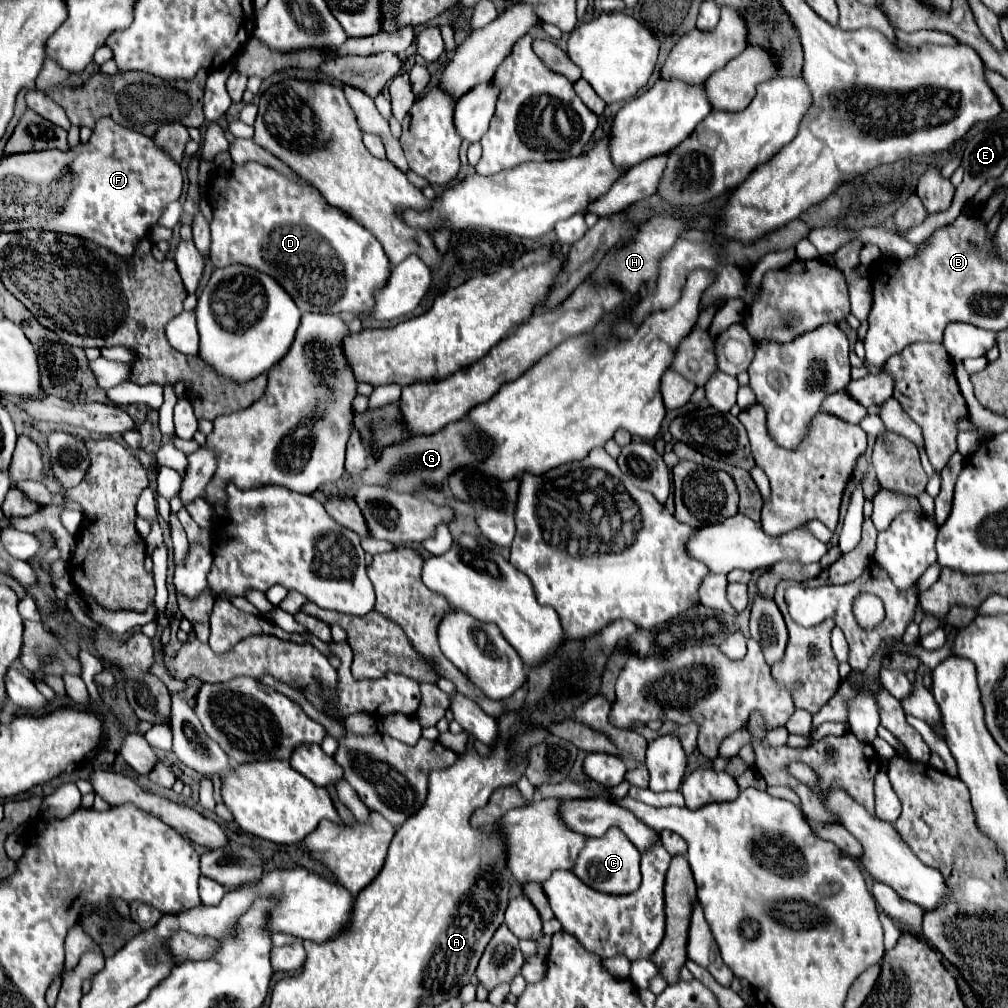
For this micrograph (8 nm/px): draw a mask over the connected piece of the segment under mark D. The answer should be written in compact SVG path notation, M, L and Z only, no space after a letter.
M247 162L245 166L233 166L229 172L223 174L215 174L209 180L209 202L213 208L213 220L211 220L211 262L215 268L223 268L229 264L245 264L251 266L255 270L261 270L269 276L273 276L289 294L291 298L297 302L297 306L301 308L301 312L321 312L321 314L341 314L341 312L353 312L353 314L365 314L369 312L369 306L373 306L373 290L377 290L377 286L385 286L385 278L389 278L389 270L391 270L391 262L389 258L385 258L385 250L381 250L381 244L377 242L377 238L373 238L373 234L369 234L369 230L365 230L359 222L353 222L353 218L349 218L345 212L333 208L331 204L325 202L325 198L315 190L315 186L307 180L291 180L275 170L269 170L267 166L261 166L257 162Z

